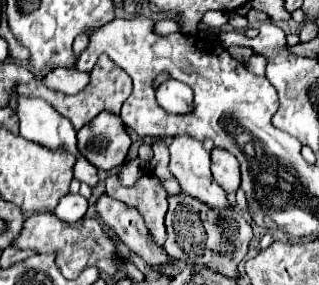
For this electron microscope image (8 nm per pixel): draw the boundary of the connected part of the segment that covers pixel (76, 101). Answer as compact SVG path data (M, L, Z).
M100 55L98 63L94 65L94 69L92 69L92 73L90 73L90 85L84 89L84 93L78 93L78 95L74 95L74 97L66 97L66 95L62 95L62 93L58 93L58 91L46 89L42 83L20 85L16 91L18 91L20 95L28 95L28 97L42 97L42 99L48 101L60 115L68 117L68 119L72 121L74 129L78 131L80 127L84 127L86 123L90 123L100 111L110 111L110 113L116 113L116 115L118 115L122 103L124 103L126 97L132 93L132 79L130 79L130 75L124 73L124 69L116 67L116 65L110 61L110 57Z

